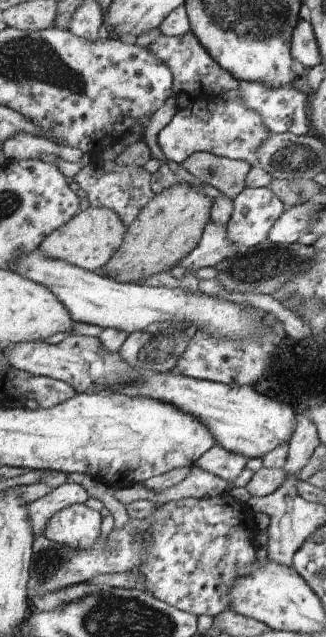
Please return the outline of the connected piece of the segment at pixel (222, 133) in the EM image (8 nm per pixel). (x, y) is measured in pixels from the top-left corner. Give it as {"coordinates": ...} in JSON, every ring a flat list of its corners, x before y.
{"coordinates":[[193,32,173,37,160,33,159,37,146,48,171,68,174,77,175,112,169,123,158,134,158,143,165,157,181,165,192,153,207,152,233,160,247,161,251,166,257,166,259,164,257,148,261,143,265,143,265,139,271,139,273,133,263,125,263,117,255,113,255,109,247,109,241,103,239,80,211,57]]}

